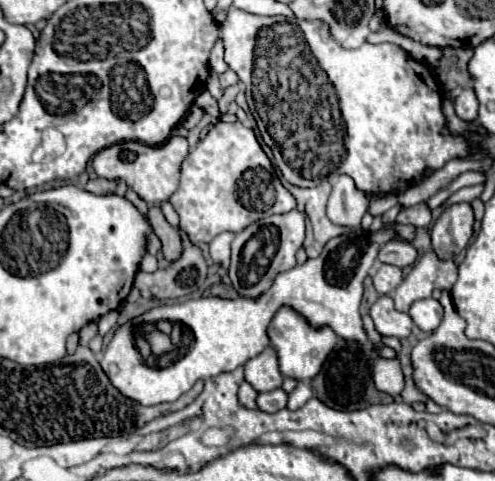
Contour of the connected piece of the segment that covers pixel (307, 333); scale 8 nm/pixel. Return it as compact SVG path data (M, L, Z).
M280 307L276 311L276 315L268 327L268 337L278 353L282 375L292 377L296 381L310 381L318 373L318 367L322 367L326 355L332 351L332 347L338 339L330 327L312 327L292 307Z

